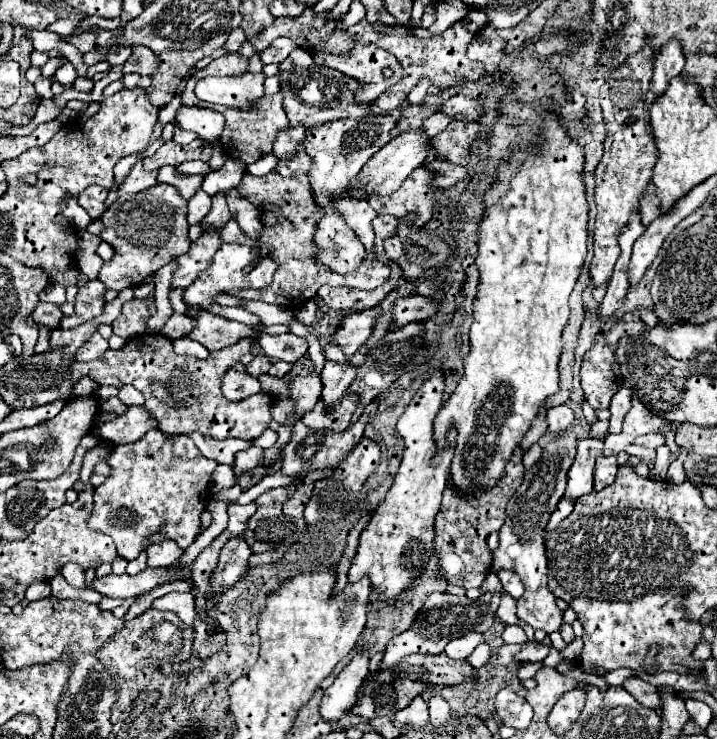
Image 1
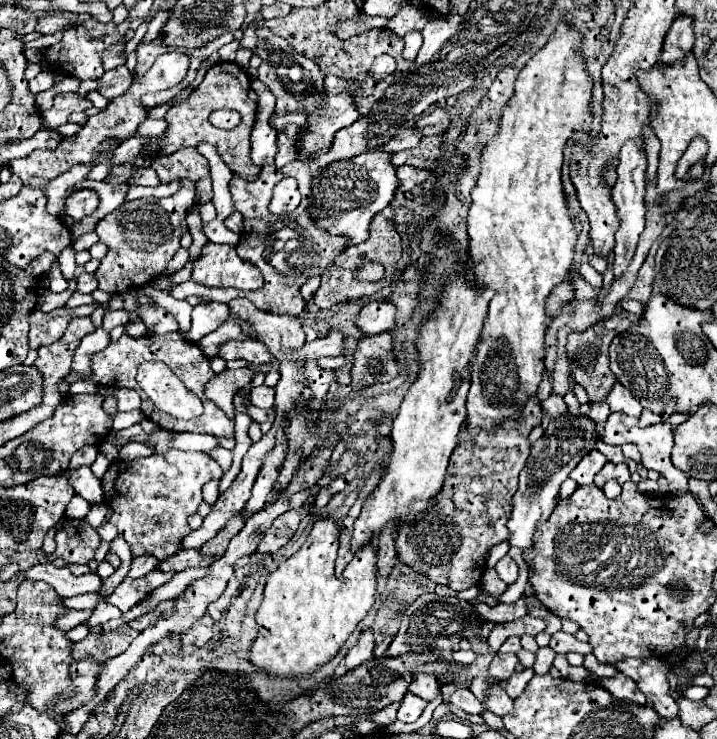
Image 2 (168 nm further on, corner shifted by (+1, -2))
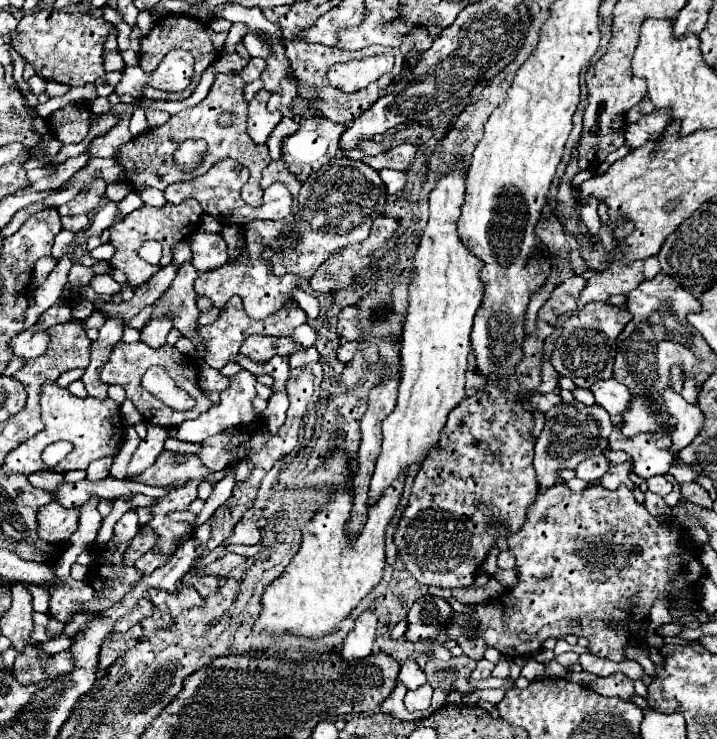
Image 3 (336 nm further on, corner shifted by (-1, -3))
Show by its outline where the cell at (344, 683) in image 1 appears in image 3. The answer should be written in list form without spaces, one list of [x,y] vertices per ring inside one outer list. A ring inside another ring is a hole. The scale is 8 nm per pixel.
[[[365,611],[355,621],[355,627],[349,631],[345,645],[341,649],[341,657],[349,661],[349,659],[365,659],[367,655],[371,655],[373,641],[375,641],[375,629],[377,629],[377,617],[371,611]]]

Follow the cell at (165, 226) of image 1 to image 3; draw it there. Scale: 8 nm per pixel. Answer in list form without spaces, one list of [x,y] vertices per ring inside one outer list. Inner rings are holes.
[[[185,199],[179,205],[165,203],[163,207],[143,205],[141,209],[135,209],[133,213],[125,215],[123,221],[119,221],[119,223],[115,223],[115,225],[109,227],[111,245],[115,247],[115,255],[111,259],[111,267],[123,271],[127,275],[129,285],[143,285],[159,267],[165,267],[165,265],[169,265],[173,261],[173,255],[171,255],[173,245],[177,241],[181,241],[181,239],[187,239],[189,235],[193,235],[199,229],[201,215],[203,215],[203,209],[201,209],[201,205],[199,205],[197,199]],[[145,241],[159,241],[163,245],[163,257],[161,257],[159,265],[151,265],[151,263],[147,263],[147,261],[143,261],[139,257],[137,251],[139,251],[139,247]]]

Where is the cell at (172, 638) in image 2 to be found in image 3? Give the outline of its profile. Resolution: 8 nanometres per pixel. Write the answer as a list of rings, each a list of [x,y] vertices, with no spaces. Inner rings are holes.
[[[155,607],[153,615],[143,619],[143,621],[141,622],[141,626],[143,628],[144,637],[148,638],[156,630],[160,628],[170,627],[172,625],[170,616],[165,615],[168,614],[161,612]]]

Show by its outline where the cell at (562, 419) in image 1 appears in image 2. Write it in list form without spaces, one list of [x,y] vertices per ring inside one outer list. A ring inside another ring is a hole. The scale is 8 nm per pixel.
[[[551,394],[547,400],[541,402],[541,410],[543,410],[545,414],[549,414],[549,416],[559,416],[559,414],[567,412],[567,404],[565,404],[565,400],[563,400],[561,396]]]

